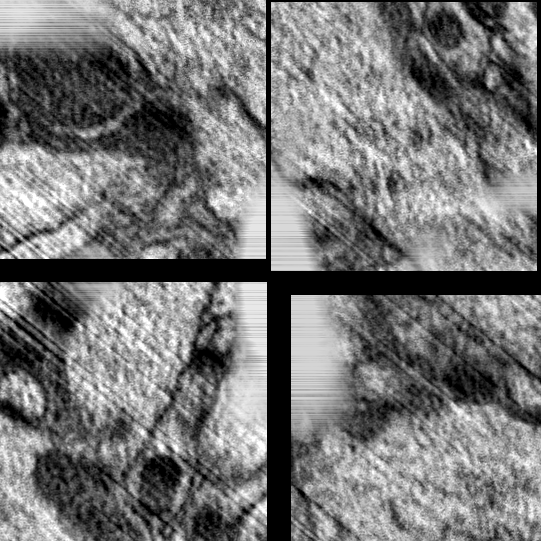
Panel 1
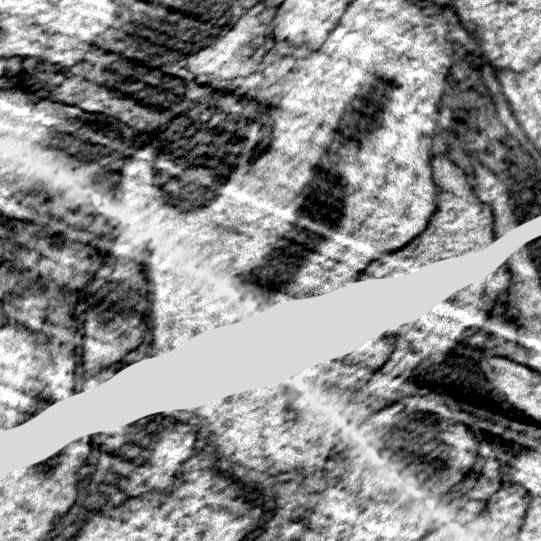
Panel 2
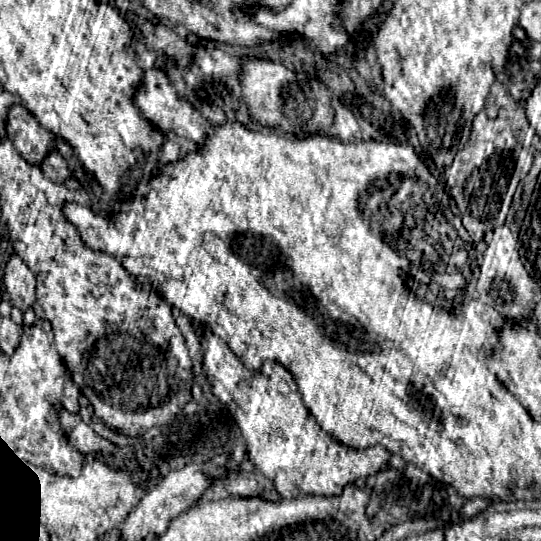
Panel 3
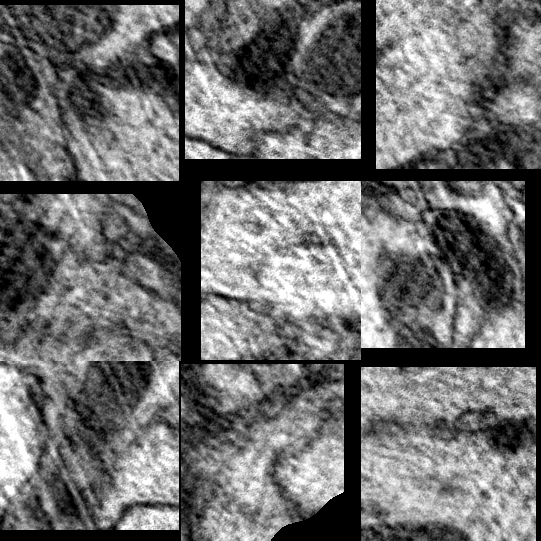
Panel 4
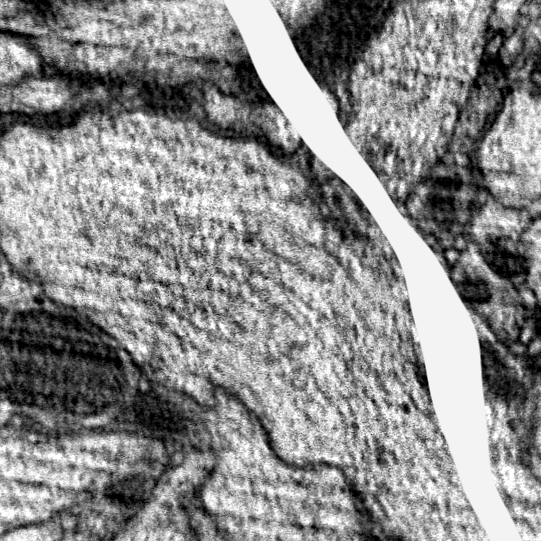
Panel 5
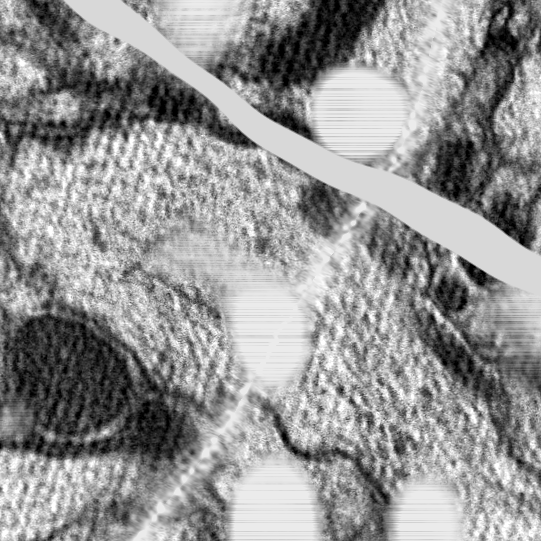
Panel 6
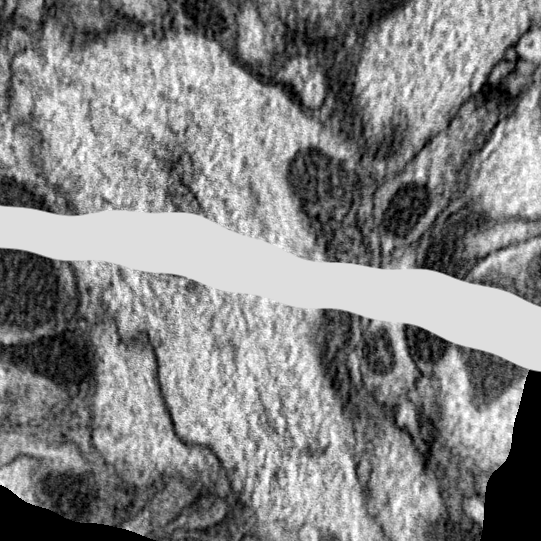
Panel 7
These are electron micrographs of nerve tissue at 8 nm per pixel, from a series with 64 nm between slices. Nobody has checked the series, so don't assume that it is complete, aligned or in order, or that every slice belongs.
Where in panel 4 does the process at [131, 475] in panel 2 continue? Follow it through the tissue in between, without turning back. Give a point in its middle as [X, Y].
[520, 104]

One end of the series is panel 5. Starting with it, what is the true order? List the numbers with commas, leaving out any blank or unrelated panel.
5, 6, 1, 7, 4, 3, 2

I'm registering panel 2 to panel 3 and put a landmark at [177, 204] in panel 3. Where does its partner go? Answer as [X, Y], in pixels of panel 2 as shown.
[259, 448]

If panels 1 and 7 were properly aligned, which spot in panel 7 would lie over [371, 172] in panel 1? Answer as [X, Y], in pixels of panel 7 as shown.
[258, 461]

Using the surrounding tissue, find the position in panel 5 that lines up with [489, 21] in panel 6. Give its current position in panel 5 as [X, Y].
[482, 49]

